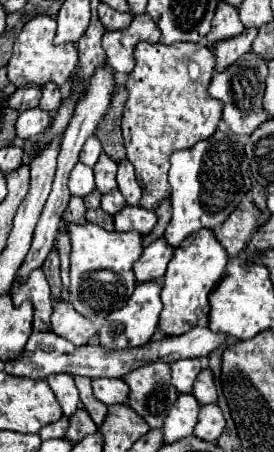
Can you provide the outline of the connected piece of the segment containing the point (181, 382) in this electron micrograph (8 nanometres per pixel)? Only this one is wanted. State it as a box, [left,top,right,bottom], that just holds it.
[170,359,202,393]

